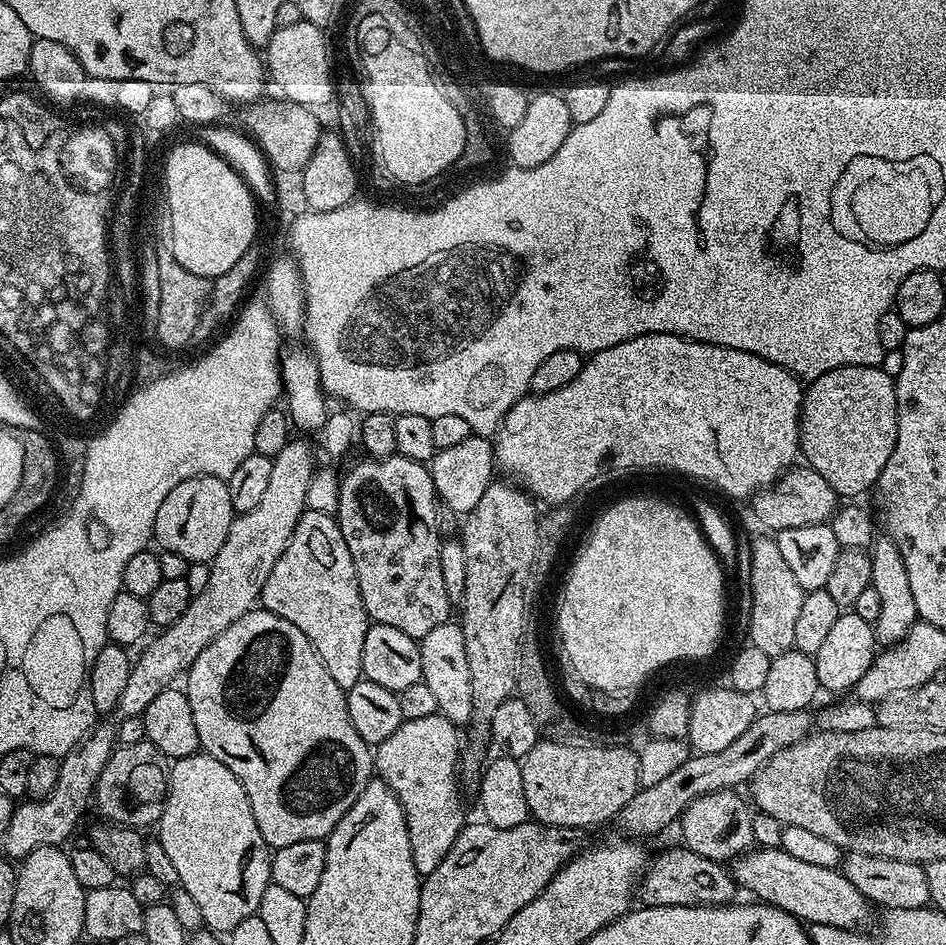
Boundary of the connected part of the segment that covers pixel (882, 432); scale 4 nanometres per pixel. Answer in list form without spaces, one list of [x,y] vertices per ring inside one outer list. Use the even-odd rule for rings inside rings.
[[[846,366],[845,368],[835,368],[826,374],[822,374],[818,379],[811,381],[807,385],[804,394],[804,404],[800,407],[800,451],[807,467],[813,468],[840,498],[860,498],[867,488],[875,489],[877,487],[882,470],[886,462],[890,462],[890,454],[894,454],[894,442],[898,438],[898,410],[896,409],[896,382],[891,375],[884,373],[883,367],[877,366]]]

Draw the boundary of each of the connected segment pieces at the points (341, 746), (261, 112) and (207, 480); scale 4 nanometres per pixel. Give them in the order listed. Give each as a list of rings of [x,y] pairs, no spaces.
[[[257,606],[252,611],[242,614],[242,618],[234,622],[234,626],[226,626],[226,630],[222,630],[222,634],[218,634],[218,638],[214,638],[214,642],[210,642],[210,646],[206,646],[202,654],[198,654],[198,658],[186,673],[186,679],[188,679],[186,685],[188,701],[190,710],[194,714],[194,726],[198,726],[201,749],[207,755],[218,758],[218,762],[222,762],[222,766],[226,766],[226,770],[230,770],[236,775],[238,782],[242,782],[246,790],[246,798],[250,798],[250,810],[254,810],[254,822],[258,822],[258,830],[264,841],[268,843],[269,849],[291,846],[294,842],[324,840],[329,836],[336,823],[346,814],[346,810],[354,806],[358,794],[362,794],[368,781],[373,779],[374,756],[369,744],[362,738],[358,738],[358,730],[354,730],[354,722],[350,722],[345,689],[340,688],[338,682],[334,682],[334,678],[330,678],[322,658],[316,653],[306,634],[302,634],[302,630],[294,626],[294,622],[286,622],[286,618],[269,612],[263,606]]]
[[[283,98],[275,99],[260,100],[249,106],[247,131],[260,145],[260,151],[268,157],[269,165],[277,173],[303,173],[322,135],[320,120],[316,117],[317,113],[306,104],[295,104]]]
[[[195,476],[178,482],[178,486],[166,494],[166,502],[158,506],[152,534],[155,543],[160,543],[159,547],[165,552],[182,554],[182,558],[191,563],[210,562],[218,550],[222,550],[233,519],[227,483],[219,476]]]

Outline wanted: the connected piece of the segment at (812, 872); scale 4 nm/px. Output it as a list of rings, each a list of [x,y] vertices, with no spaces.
[[[779,846],[773,848],[753,847],[744,853],[731,865],[732,879],[736,881],[741,889],[753,892],[753,897],[759,898],[763,903],[773,904],[775,908],[786,910],[791,916],[803,922],[805,925],[825,924],[826,926],[838,926],[839,928],[859,929],[868,920],[868,915],[874,911],[873,905],[845,878],[843,871],[827,868],[826,866],[814,866],[810,862],[802,862],[798,858],[786,854]]]

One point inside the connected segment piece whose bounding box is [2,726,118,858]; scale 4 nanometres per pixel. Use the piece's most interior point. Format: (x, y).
(50, 820)

